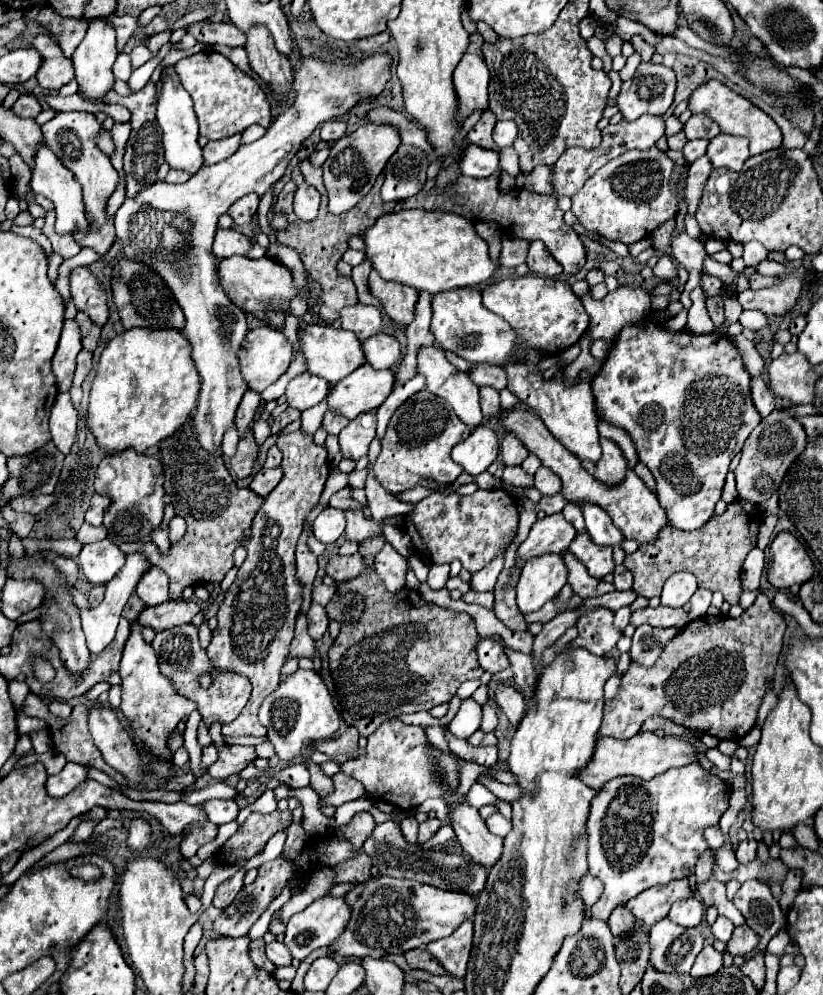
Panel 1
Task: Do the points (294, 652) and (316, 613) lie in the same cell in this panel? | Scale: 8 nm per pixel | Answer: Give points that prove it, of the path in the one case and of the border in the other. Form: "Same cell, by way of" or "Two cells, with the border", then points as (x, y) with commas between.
Two cells, with the border (306, 611), (308, 620), (308, 631), (311, 635), (311, 638), (313, 638), (313, 640), (315, 641)

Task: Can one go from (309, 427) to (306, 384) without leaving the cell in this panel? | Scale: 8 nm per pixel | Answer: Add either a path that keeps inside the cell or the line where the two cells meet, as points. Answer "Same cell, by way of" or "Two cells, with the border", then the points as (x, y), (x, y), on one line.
Two cells, with the border (302, 413), (305, 410), (308, 410), (309, 408), (316, 406), (317, 404), (319, 404), (319, 402), (322, 402), (324, 399), (326, 399)

